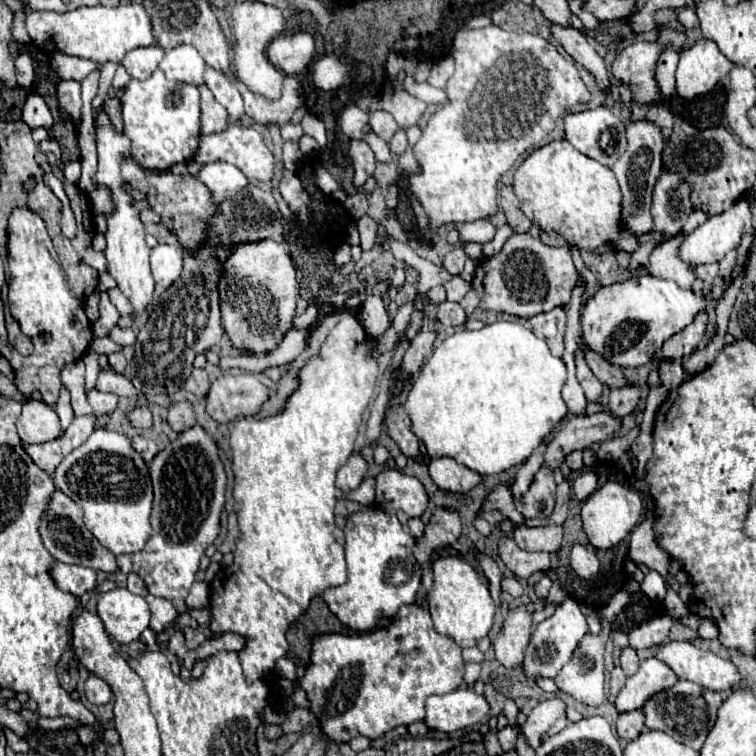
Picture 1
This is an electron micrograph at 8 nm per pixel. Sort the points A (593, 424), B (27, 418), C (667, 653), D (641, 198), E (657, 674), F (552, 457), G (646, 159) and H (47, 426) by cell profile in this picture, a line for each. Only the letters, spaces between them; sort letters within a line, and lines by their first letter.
A F
B H
C
D G
E

